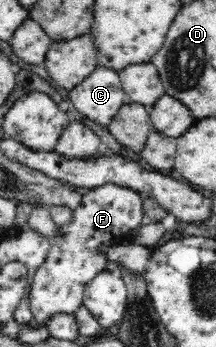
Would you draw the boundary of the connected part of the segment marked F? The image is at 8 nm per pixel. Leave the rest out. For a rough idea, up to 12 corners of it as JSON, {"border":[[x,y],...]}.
{"border":[[84,192],[27,298],[39,325],[75,313],[108,249],[133,243],[142,195]]}

